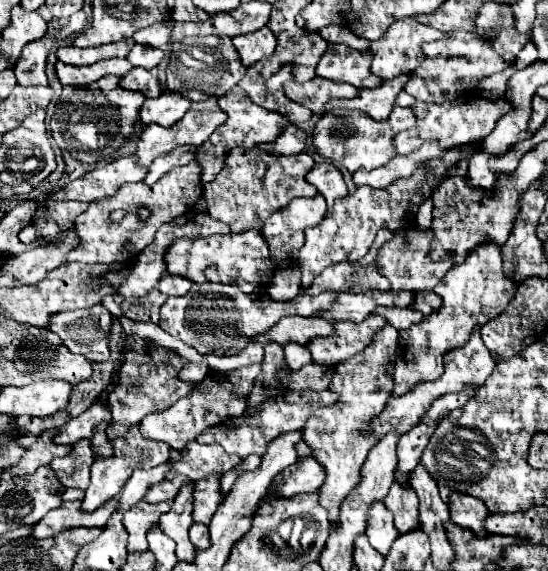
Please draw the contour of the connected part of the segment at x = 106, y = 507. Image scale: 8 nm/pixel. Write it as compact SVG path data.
M115 496L115 500L103 504L103 508L99 508L99 512L83 512L79 500L63 502L57 510L47 512L43 516L43 520L37 522L33 536L49 538L49 536L55 536L63 530L77 528L77 526L87 526L87 528L103 526L111 518L111 512L115 512L115 504L119 504L119 496Z

